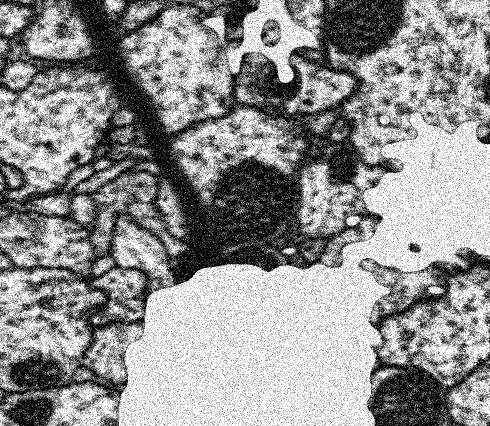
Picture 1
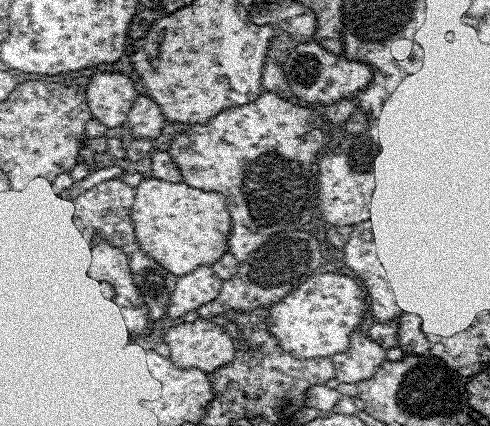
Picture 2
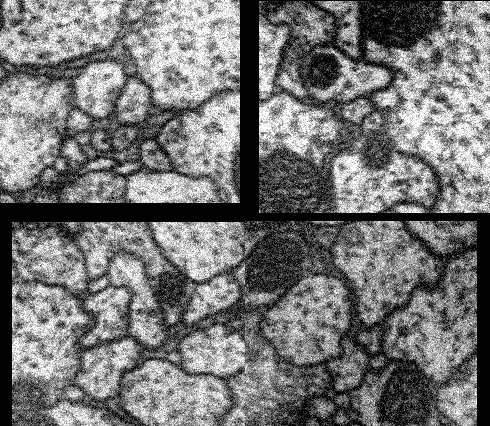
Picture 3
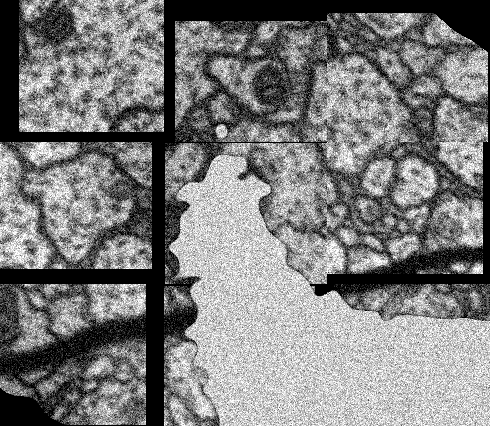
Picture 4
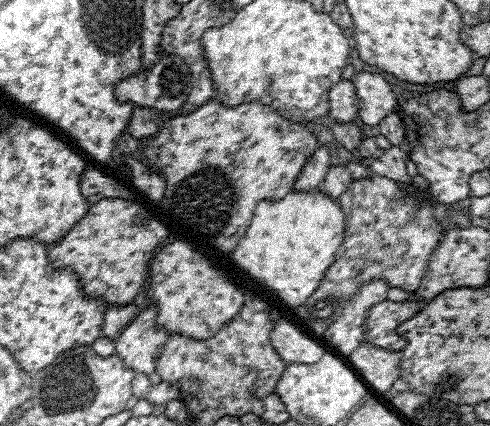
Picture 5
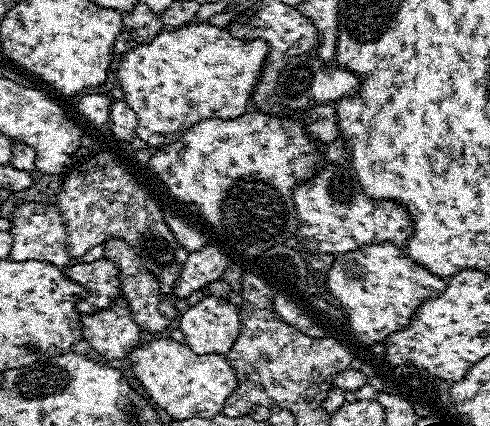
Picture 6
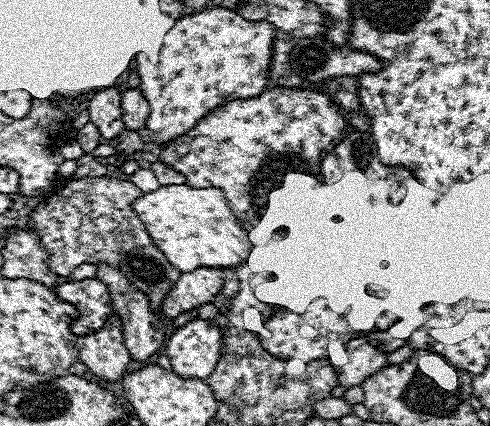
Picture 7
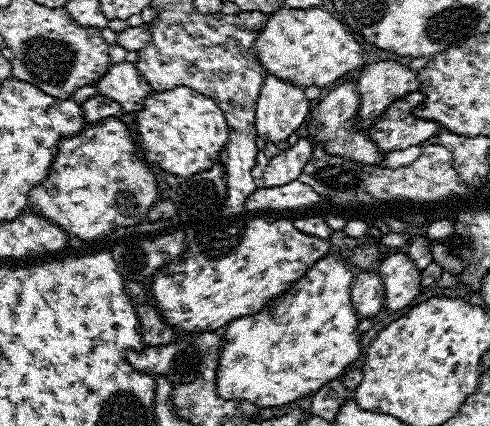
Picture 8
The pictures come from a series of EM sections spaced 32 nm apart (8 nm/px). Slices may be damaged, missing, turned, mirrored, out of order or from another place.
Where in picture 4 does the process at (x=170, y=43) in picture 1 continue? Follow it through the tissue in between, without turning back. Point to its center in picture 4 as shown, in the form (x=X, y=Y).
(x=347, y=114)

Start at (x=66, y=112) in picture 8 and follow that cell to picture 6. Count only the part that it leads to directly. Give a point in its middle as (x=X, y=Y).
(x=472, y=323)

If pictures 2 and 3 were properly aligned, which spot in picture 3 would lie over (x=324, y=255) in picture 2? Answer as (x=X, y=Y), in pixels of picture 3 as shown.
(x=313, y=256)

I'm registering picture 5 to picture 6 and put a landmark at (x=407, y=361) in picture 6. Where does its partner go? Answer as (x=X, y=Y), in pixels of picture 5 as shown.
(x=78, y=341)

